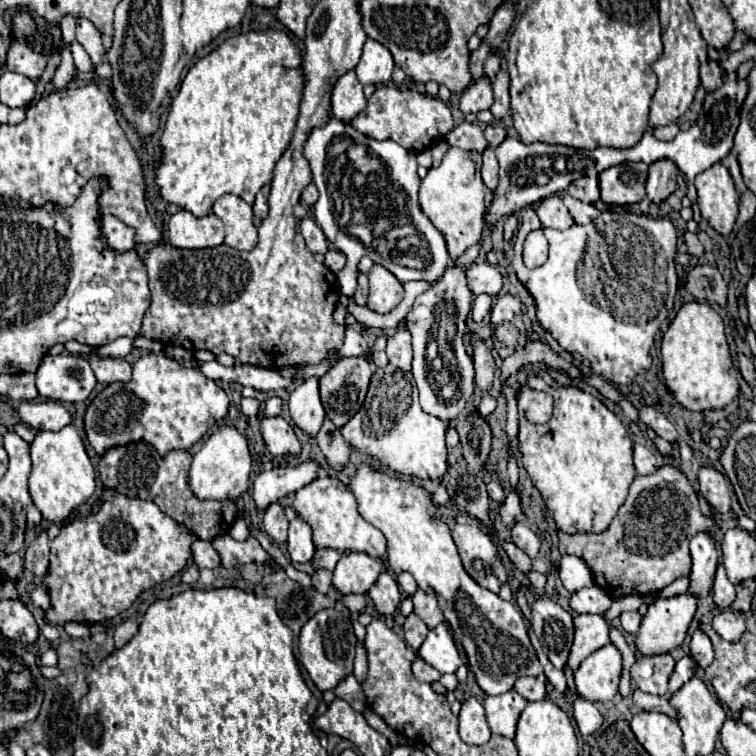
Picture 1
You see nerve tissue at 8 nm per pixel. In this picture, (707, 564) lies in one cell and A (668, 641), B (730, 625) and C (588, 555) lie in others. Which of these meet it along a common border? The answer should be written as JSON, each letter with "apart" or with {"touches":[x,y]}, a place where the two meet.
{"A":{"touches":[691,595]},"B":"apart","C":{"touches":[689,547]}}

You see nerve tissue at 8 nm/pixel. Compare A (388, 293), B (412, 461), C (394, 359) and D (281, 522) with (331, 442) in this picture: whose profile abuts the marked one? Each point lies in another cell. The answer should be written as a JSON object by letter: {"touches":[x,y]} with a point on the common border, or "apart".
{"A":"apart","B":{"touches":[344,438]},"C":"apart","D":"apart"}

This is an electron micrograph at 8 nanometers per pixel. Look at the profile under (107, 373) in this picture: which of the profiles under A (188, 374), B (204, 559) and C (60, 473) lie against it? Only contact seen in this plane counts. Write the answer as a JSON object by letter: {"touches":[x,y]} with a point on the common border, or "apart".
{"A":{"touches":[123,381]},"B":"apart","C":"apart"}

